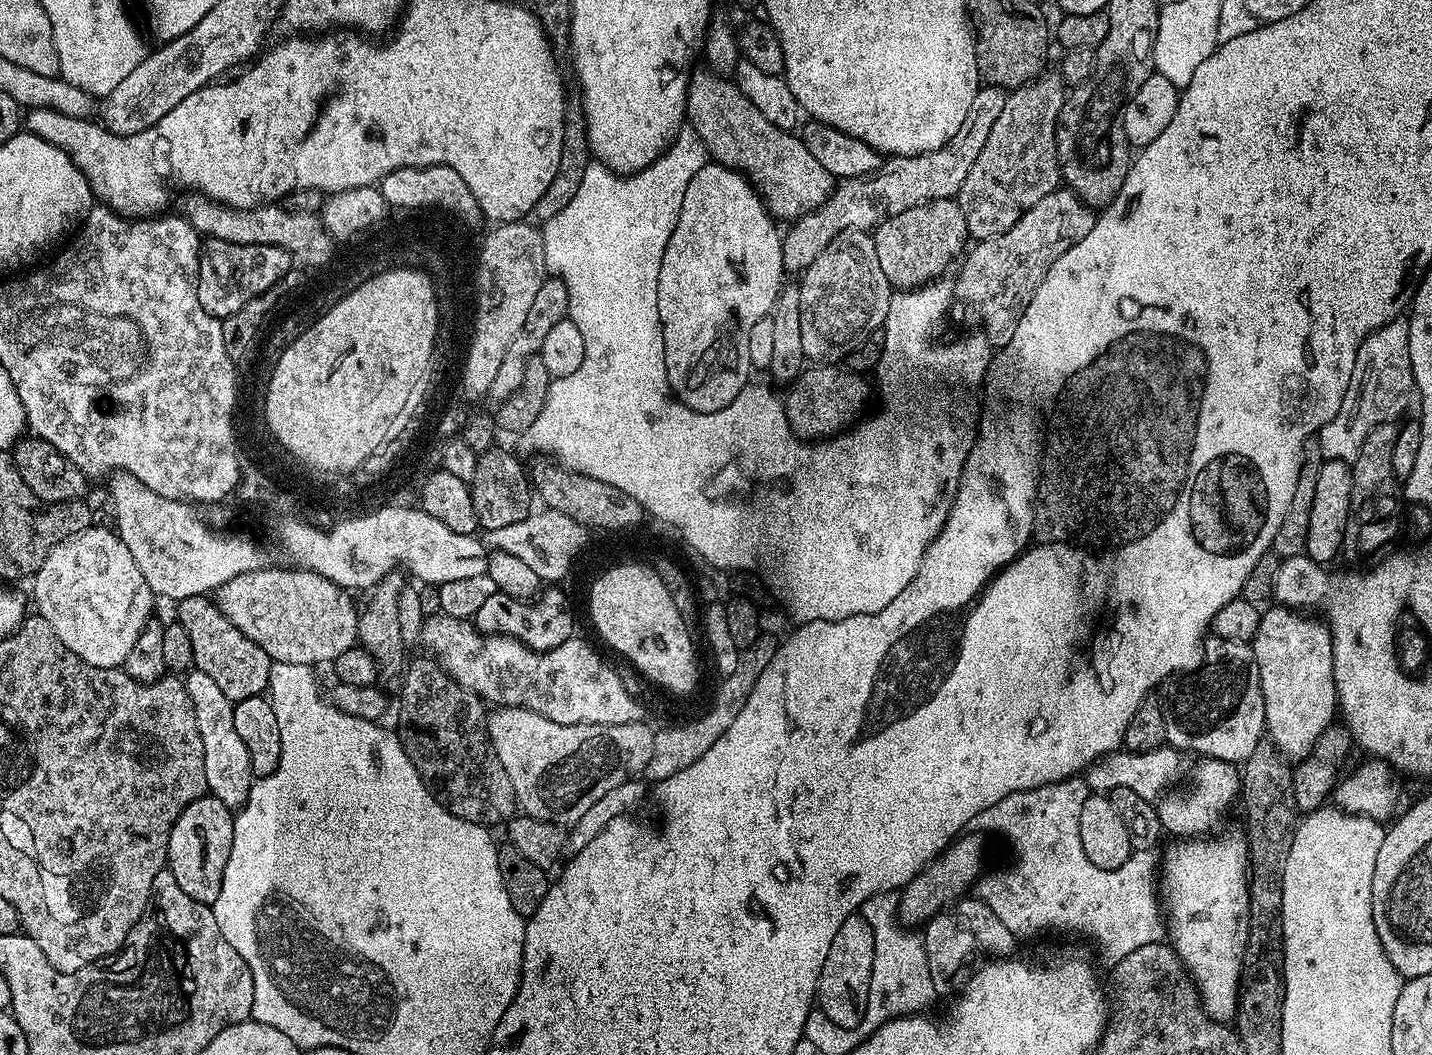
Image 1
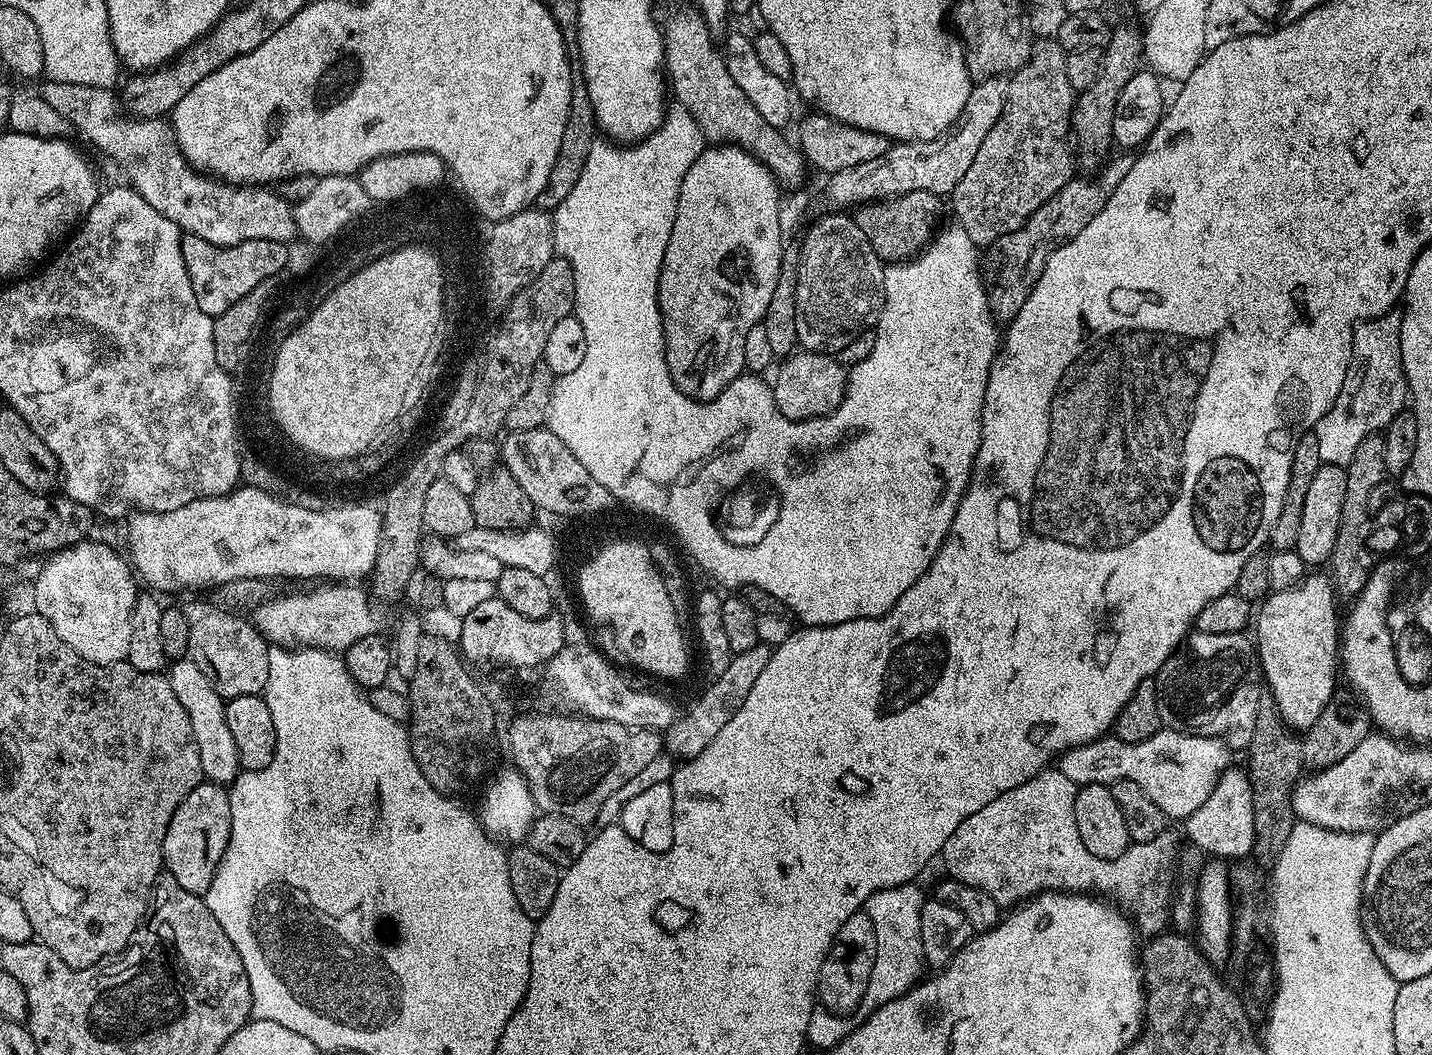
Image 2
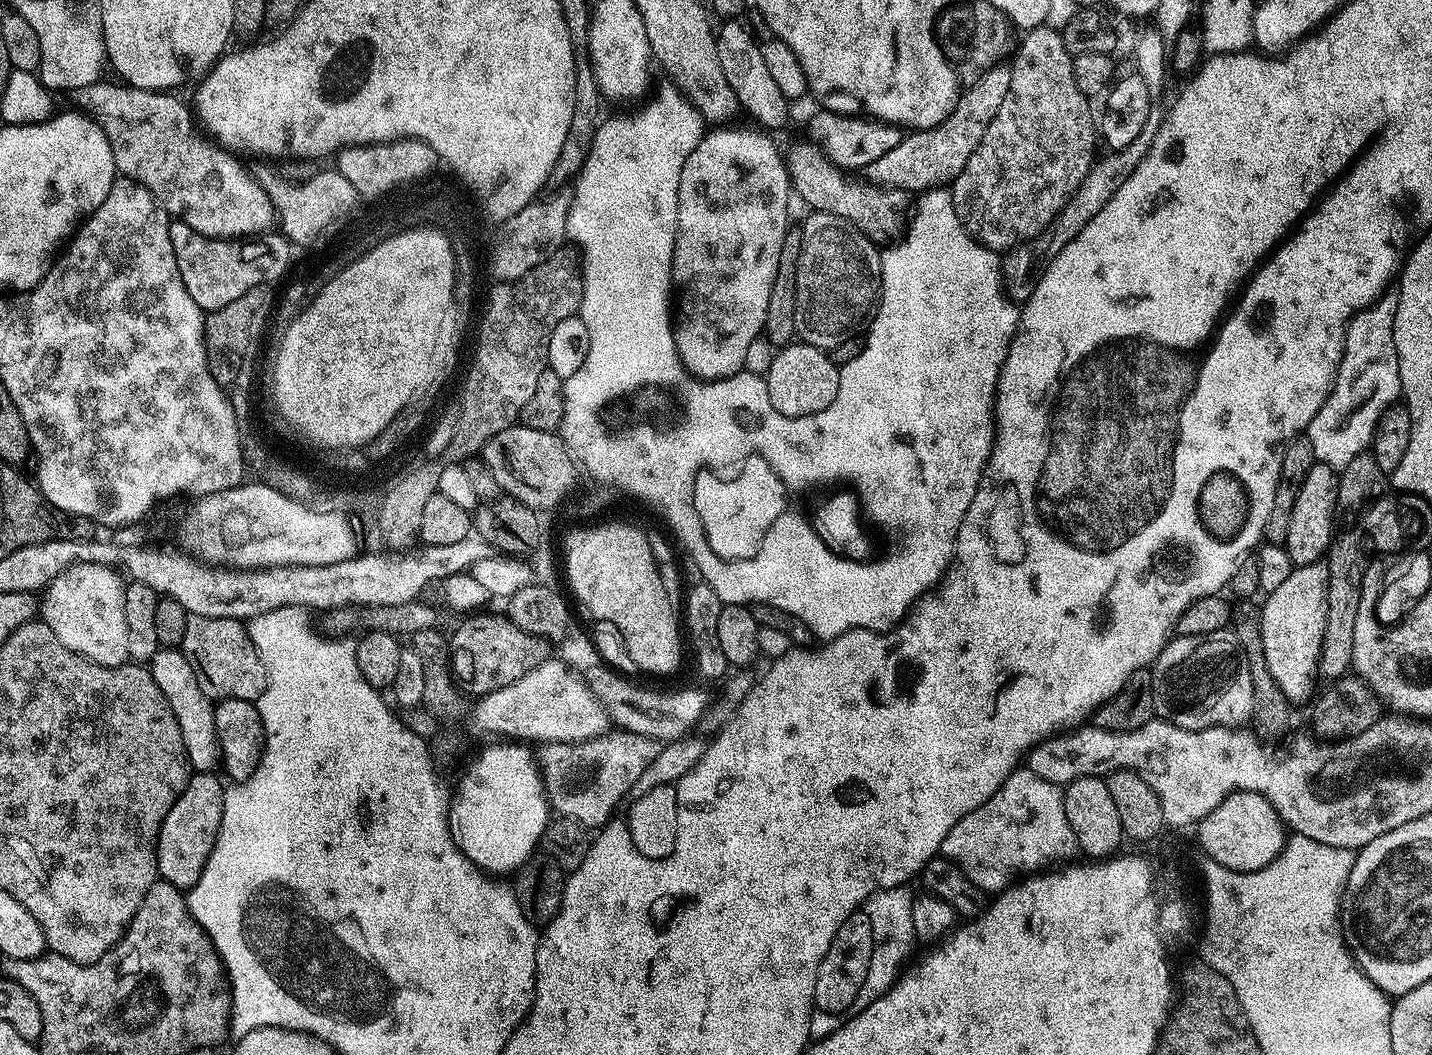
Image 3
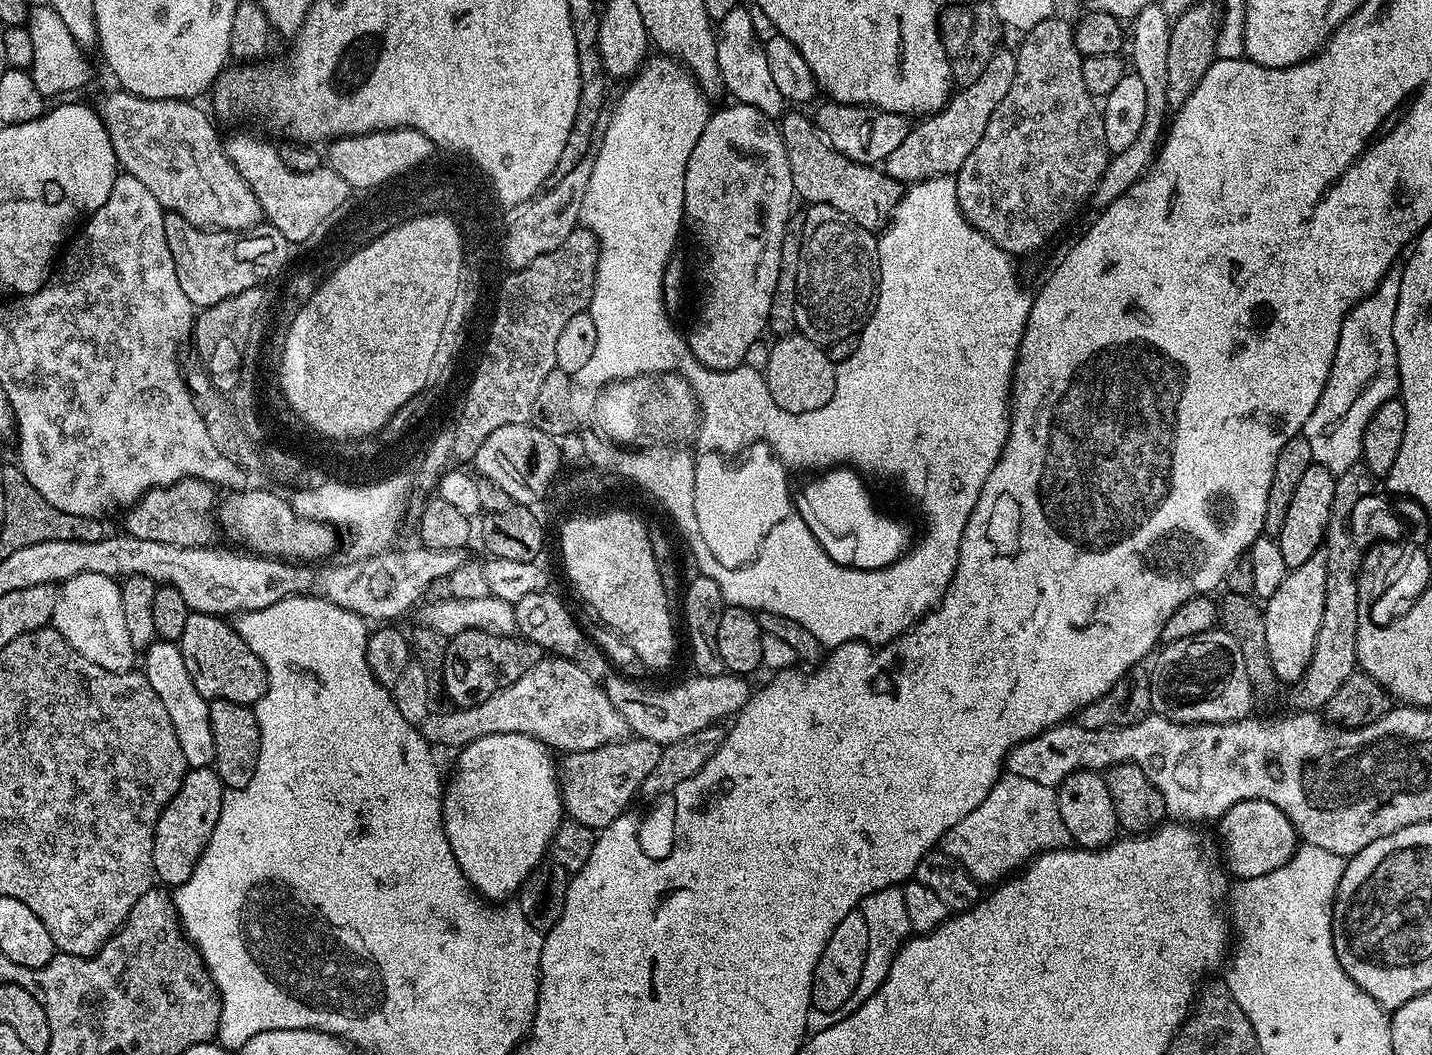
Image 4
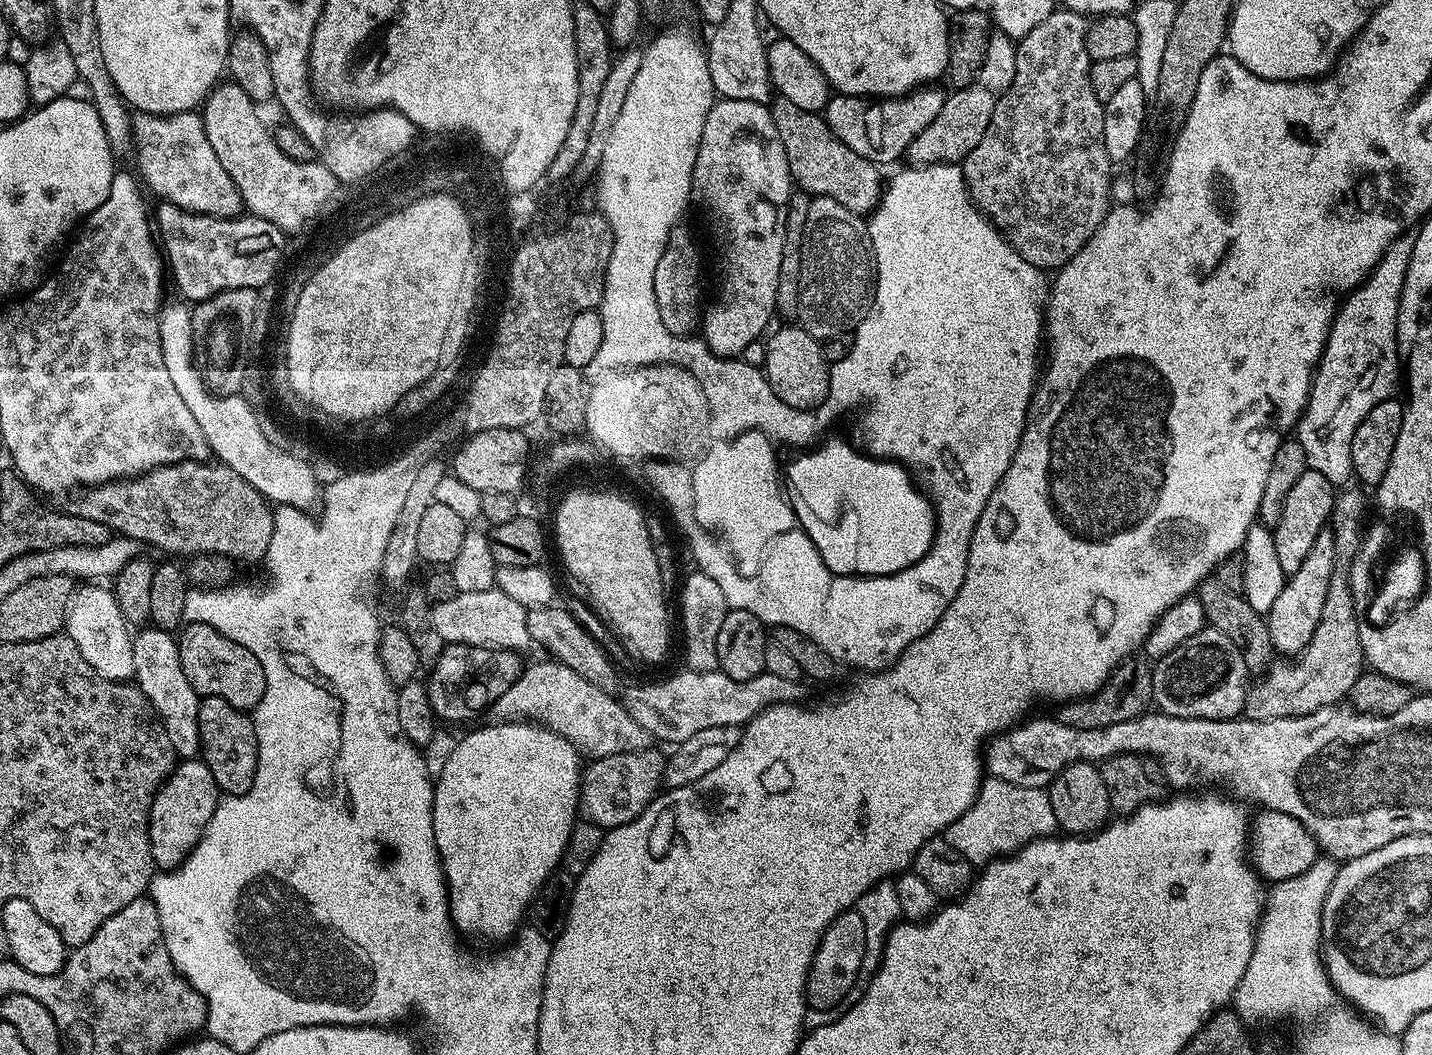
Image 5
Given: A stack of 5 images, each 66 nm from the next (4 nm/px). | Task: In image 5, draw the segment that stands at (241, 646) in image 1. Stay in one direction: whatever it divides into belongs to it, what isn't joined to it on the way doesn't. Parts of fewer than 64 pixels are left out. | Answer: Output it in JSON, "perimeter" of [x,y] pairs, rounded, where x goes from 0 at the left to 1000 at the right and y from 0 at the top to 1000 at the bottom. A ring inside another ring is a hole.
{"perimeter":[[[131,591],[125,600],[124,609],[130,646],[135,650],[138,660],[158,662],[161,669],[168,673],[178,673],[180,665],[183,665],[183,658],[186,658],[186,639],[172,612],[166,612],[166,609],[152,601],[152,597],[145,591]]]}

